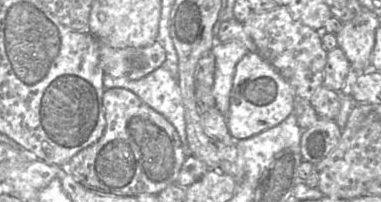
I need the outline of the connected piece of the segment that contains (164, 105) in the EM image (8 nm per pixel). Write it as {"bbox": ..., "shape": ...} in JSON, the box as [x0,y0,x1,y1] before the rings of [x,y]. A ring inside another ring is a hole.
{"bbox":[105,67,190,156],"shape":[[[159,67],[139,80],[127,80],[105,75],[105,89],[123,88],[133,92],[144,103],[164,116],[176,129],[184,154],[190,156],[186,138],[185,110],[177,79],[166,67]]]}

